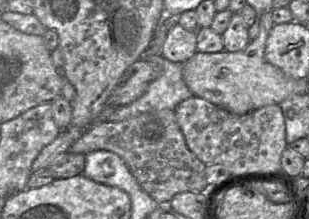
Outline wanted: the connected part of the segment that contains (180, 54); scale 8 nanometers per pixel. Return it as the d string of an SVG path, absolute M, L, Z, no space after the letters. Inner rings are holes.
M175 22L166 35L161 55L171 62L184 63L196 52L196 32Z

